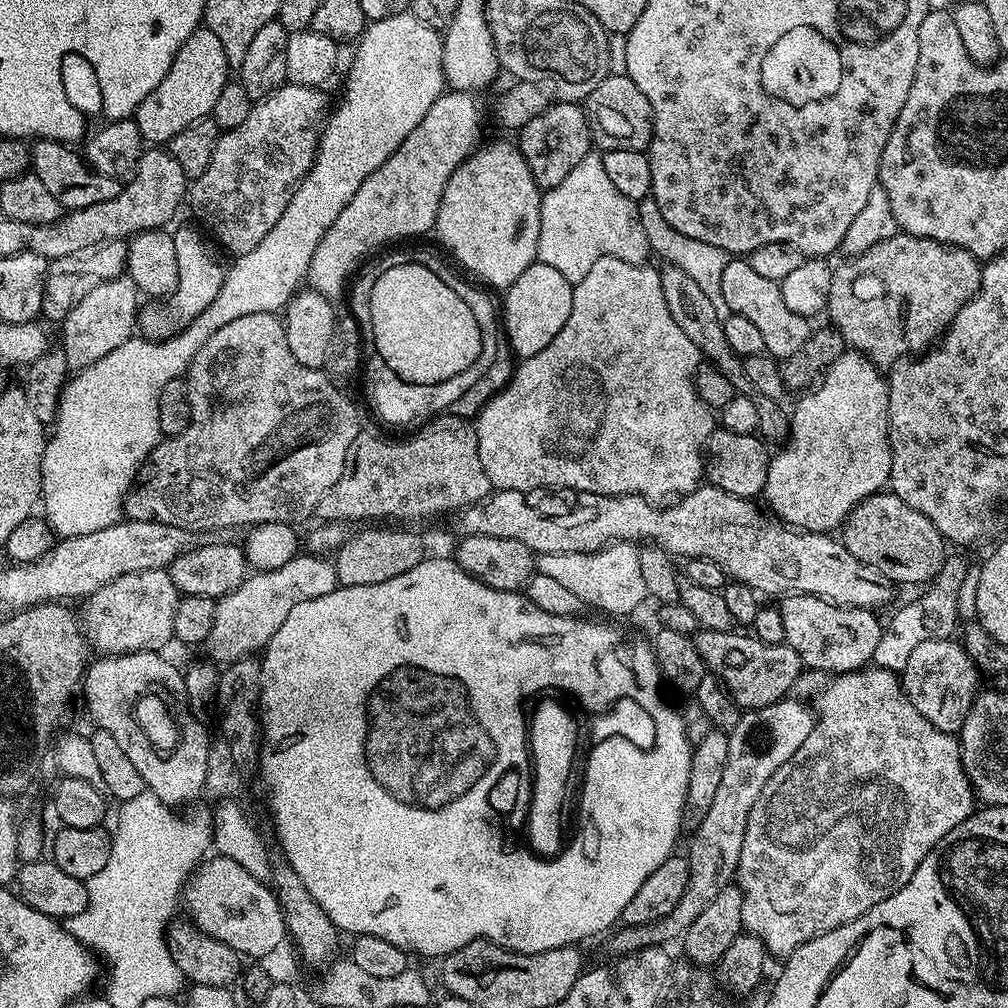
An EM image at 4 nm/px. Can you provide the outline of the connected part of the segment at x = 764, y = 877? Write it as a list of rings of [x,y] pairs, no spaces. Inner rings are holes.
[[[865,666],[857,672],[846,672],[829,679],[828,685],[815,697],[815,720],[810,734],[798,750],[781,766],[762,786],[762,794],[758,794],[758,802],[750,810],[746,818],[746,834],[742,838],[742,854],[738,858],[735,887],[742,894],[743,931],[750,936],[758,937],[764,943],[764,951],[769,957],[787,958],[806,942],[816,936],[826,934],[846,922],[854,922],[866,910],[870,910],[878,902],[890,898],[910,878],[914,878],[914,870],[929,856],[936,845],[950,834],[974,811],[974,793],[968,775],[964,772],[964,763],[960,757],[959,739],[951,732],[938,730],[918,712],[914,702],[904,692],[901,677],[895,671],[877,666]]]

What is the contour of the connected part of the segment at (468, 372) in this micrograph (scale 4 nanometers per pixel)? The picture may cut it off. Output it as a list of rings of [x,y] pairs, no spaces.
[[[440,256],[432,260],[432,264],[436,264],[434,274],[440,272],[438,278],[442,278],[442,282],[446,282],[446,286],[450,286],[450,290],[454,290],[454,294],[458,294],[458,298],[462,298],[462,302],[466,302],[466,306],[470,306],[470,314],[474,314],[474,322],[478,322],[480,327],[480,353],[473,364],[466,366],[466,370],[462,370],[462,374],[445,376],[444,380],[437,384],[410,383],[410,381],[401,378],[398,374],[394,374],[394,370],[390,370],[388,361],[377,355],[369,355],[362,364],[364,396],[368,399],[373,414],[382,423],[393,424],[396,428],[409,427],[408,429],[411,429],[413,426],[419,426],[441,414],[447,413],[454,406],[454,402],[458,402],[458,398],[462,398],[462,394],[466,394],[466,390],[470,390],[470,386],[474,386],[474,382],[478,382],[478,378],[482,378],[482,374],[486,374],[486,370],[494,362],[494,350],[496,349],[494,334],[501,331],[502,328],[497,301],[495,304],[483,292],[483,290],[485,291],[483,287],[480,287],[481,289],[475,288],[471,284],[471,282],[473,283],[471,279],[465,278],[455,267],[450,268]]]

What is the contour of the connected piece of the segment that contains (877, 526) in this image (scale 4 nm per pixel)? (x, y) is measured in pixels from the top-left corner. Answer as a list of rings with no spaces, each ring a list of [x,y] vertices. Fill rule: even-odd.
[[[879,492],[864,499],[844,521],[843,532],[842,543],[858,562],[874,569],[877,577],[896,584],[927,585],[939,574],[946,555],[946,541],[934,522],[891,492]]]

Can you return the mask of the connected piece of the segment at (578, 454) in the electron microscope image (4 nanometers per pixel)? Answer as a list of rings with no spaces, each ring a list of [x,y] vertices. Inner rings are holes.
[[[613,256],[598,258],[598,262],[594,262],[594,266],[586,270],[586,278],[582,278],[573,287],[570,318],[566,318],[566,326],[558,330],[554,342],[550,342],[546,350],[538,350],[538,354],[523,357],[515,365],[511,382],[475,417],[478,458],[482,458],[482,466],[493,489],[532,494],[535,488],[569,488],[572,492],[588,492],[587,494],[592,496],[657,498],[656,496],[686,496],[701,483],[708,439],[714,431],[713,409],[709,408],[706,402],[702,402],[696,393],[696,370],[702,364],[702,357],[694,342],[690,342],[678,322],[674,322],[674,317],[666,306],[666,297],[662,294],[660,268],[651,268],[650,265],[648,262],[622,262],[622,258]]]

